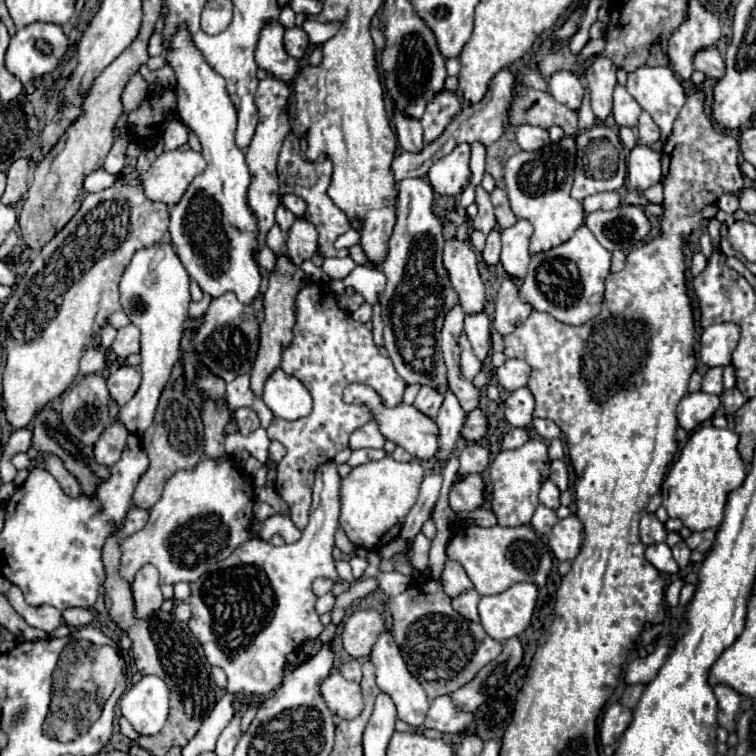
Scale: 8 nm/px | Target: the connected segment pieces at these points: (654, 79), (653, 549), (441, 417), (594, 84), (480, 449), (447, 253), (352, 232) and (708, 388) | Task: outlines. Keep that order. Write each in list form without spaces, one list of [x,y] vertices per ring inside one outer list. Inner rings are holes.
[[[643,65],[643,67],[637,67],[635,71],[627,73],[627,91],[635,97],[635,101],[641,105],[641,109],[645,109],[651,115],[651,119],[657,123],[657,127],[661,131],[661,141],[665,141],[671,133],[671,127],[673,127],[677,113],[681,111],[681,107],[687,101],[683,81],[669,67]]]
[[[657,543],[657,545],[649,545],[645,549],[645,559],[659,569],[661,573],[679,573],[679,565],[675,563],[671,549],[667,543]]]
[[[447,391],[445,401],[443,401],[443,405],[439,409],[439,415],[437,415],[437,425],[441,429],[441,433],[439,433],[441,451],[439,451],[437,457],[441,461],[447,461],[447,457],[455,449],[455,443],[459,439],[459,429],[463,425],[463,419],[465,419],[463,407],[459,405],[455,393],[453,391]]]
[[[595,55],[591,65],[587,67],[587,81],[591,91],[591,109],[597,119],[607,119],[611,113],[611,101],[613,101],[613,89],[617,85],[617,65],[603,57]]]
[[[469,443],[461,455],[459,455],[459,471],[455,475],[455,481],[471,475],[471,473],[483,473],[489,465],[489,451],[479,443]]]
[[[451,237],[445,241],[443,263],[449,271],[449,279],[459,293],[459,303],[467,313],[485,309],[485,285],[479,277],[477,251],[469,239]]]
[[[349,229],[347,233],[343,233],[337,241],[335,241],[335,249],[349,249],[353,245],[359,243],[359,233],[357,229]]]
[[[711,367],[703,377],[703,393],[721,395],[723,393],[723,367]]]

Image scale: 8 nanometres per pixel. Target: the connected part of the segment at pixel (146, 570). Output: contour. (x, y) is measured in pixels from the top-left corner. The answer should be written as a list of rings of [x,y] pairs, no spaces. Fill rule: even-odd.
[[[145,565],[131,585],[133,589],[133,601],[135,601],[135,617],[147,619],[163,605],[163,595],[159,589],[159,573],[153,565]]]

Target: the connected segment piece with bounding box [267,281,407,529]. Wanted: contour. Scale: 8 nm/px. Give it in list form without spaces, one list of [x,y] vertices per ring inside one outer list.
[[[307,281],[295,299],[295,325],[293,339],[283,347],[281,369],[295,375],[311,393],[313,409],[307,417],[287,421],[275,417],[267,429],[271,439],[277,439],[287,447],[287,455],[277,465],[275,491],[289,505],[291,519],[297,529],[305,529],[308,523],[309,507],[312,503],[315,469],[335,457],[349,445],[349,435],[373,421],[373,413],[367,405],[343,403],[343,389],[351,383],[361,383],[377,391],[385,407],[395,407],[403,401],[407,387],[401,375],[393,369],[389,357],[383,357],[373,343],[373,335],[365,325],[353,321],[351,313],[337,305],[337,299],[327,283]]]

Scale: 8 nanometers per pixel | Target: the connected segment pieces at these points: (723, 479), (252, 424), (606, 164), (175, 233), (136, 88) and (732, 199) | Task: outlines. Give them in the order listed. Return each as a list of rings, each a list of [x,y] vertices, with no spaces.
[[[713,425],[699,427],[691,435],[661,487],[663,507],[669,517],[681,519],[691,531],[719,529],[729,493],[739,489],[741,481],[745,481],[745,463],[737,451],[737,443],[739,435],[735,431],[717,429]]]
[[[241,407],[235,413],[235,417],[237,417],[237,423],[239,423],[239,431],[243,435],[249,435],[251,431],[255,431],[259,427],[259,417],[251,407]]]
[[[597,125],[589,131],[581,131],[577,137],[577,173],[575,173],[575,183],[571,195],[579,201],[583,201],[587,195],[603,193],[603,191],[617,191],[625,183],[625,151],[619,141],[619,135],[615,129]]]
[[[181,23],[169,41],[167,65],[175,71],[177,79],[177,113],[199,137],[201,155],[207,161],[205,171],[191,181],[181,201],[171,207],[171,243],[189,277],[197,281],[203,293],[209,293],[213,299],[235,293],[241,303],[249,305],[259,297],[263,273],[255,261],[257,217],[247,205],[251,177],[245,155],[233,141],[237,111],[227,93],[225,79],[209,67],[203,53],[195,47],[187,23]]]
[[[135,73],[129,79],[129,83],[125,85],[125,91],[123,91],[123,97],[121,97],[121,101],[123,101],[123,113],[125,115],[133,113],[147,99],[147,95],[149,95],[147,83],[143,81],[143,77],[139,73]]]
[[[723,195],[719,201],[717,201],[719,209],[725,211],[727,215],[733,215],[737,209],[739,209],[739,197],[737,195]]]

